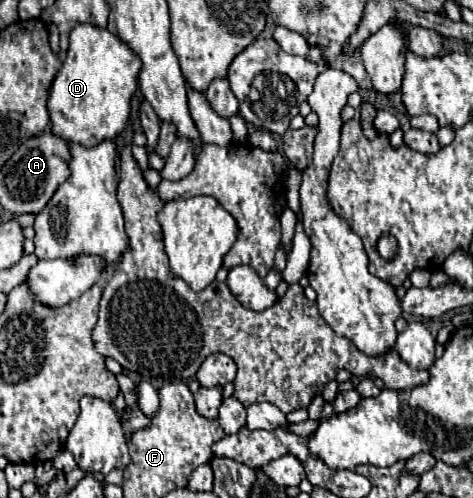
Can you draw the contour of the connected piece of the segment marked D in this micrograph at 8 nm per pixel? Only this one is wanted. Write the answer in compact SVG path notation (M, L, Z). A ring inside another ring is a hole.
M91 24L75 26L67 58L49 86L47 110L53 126L51 132L65 142L87 148L103 140L113 140L129 120L131 96L137 88L139 70L139 56L109 30Z

